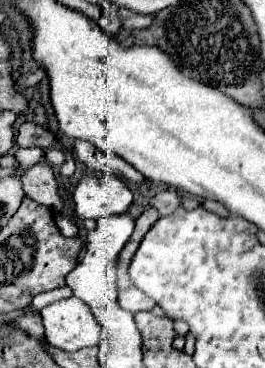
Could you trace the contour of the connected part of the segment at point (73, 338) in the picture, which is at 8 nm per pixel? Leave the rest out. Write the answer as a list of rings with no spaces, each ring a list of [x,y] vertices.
[[[75,296],[53,302],[41,310],[45,338],[49,344],[61,350],[81,350],[97,346],[101,340],[101,328],[89,306]]]

